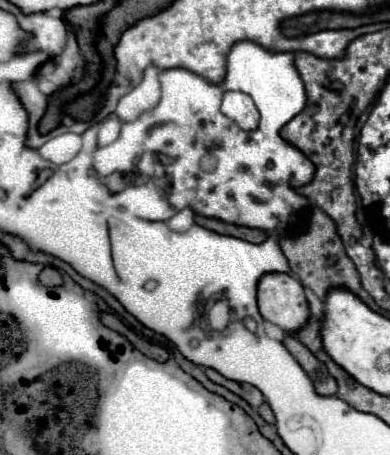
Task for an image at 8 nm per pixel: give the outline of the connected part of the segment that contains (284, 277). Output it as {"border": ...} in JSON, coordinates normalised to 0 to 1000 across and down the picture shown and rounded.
{"border":[[[687,598],[662,620],[667,690],[733,730],[759,730],[790,703],[790,664],[774,624],[728,598]]]}

